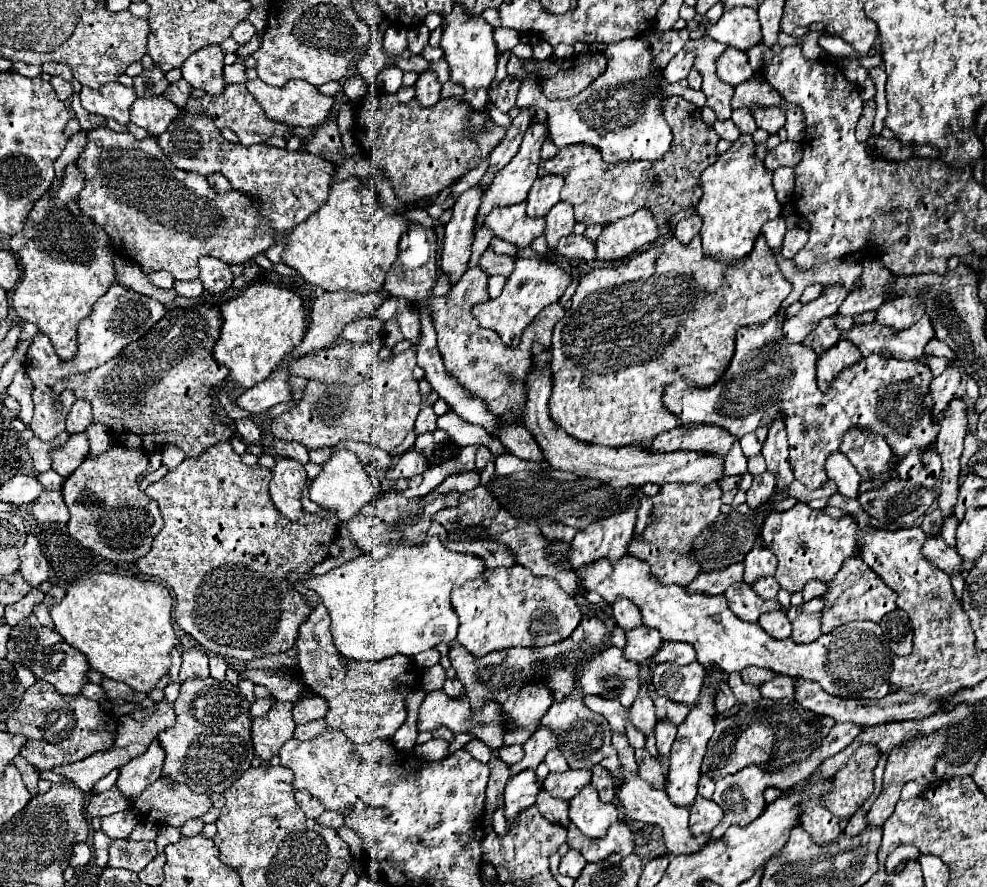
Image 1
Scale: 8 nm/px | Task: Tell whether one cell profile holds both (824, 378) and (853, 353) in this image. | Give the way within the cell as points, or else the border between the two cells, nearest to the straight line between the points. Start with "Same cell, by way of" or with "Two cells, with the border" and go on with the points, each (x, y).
Same cell, by way of (831, 360)

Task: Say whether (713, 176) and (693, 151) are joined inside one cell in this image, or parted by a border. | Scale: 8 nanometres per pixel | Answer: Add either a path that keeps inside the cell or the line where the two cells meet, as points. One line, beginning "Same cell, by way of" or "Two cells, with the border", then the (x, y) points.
Two cells, with the border (696, 212), (696, 205), (702, 196), (698, 186), (699, 176), (703, 170), (706, 170), (706, 167), (716, 162), (719, 155)

